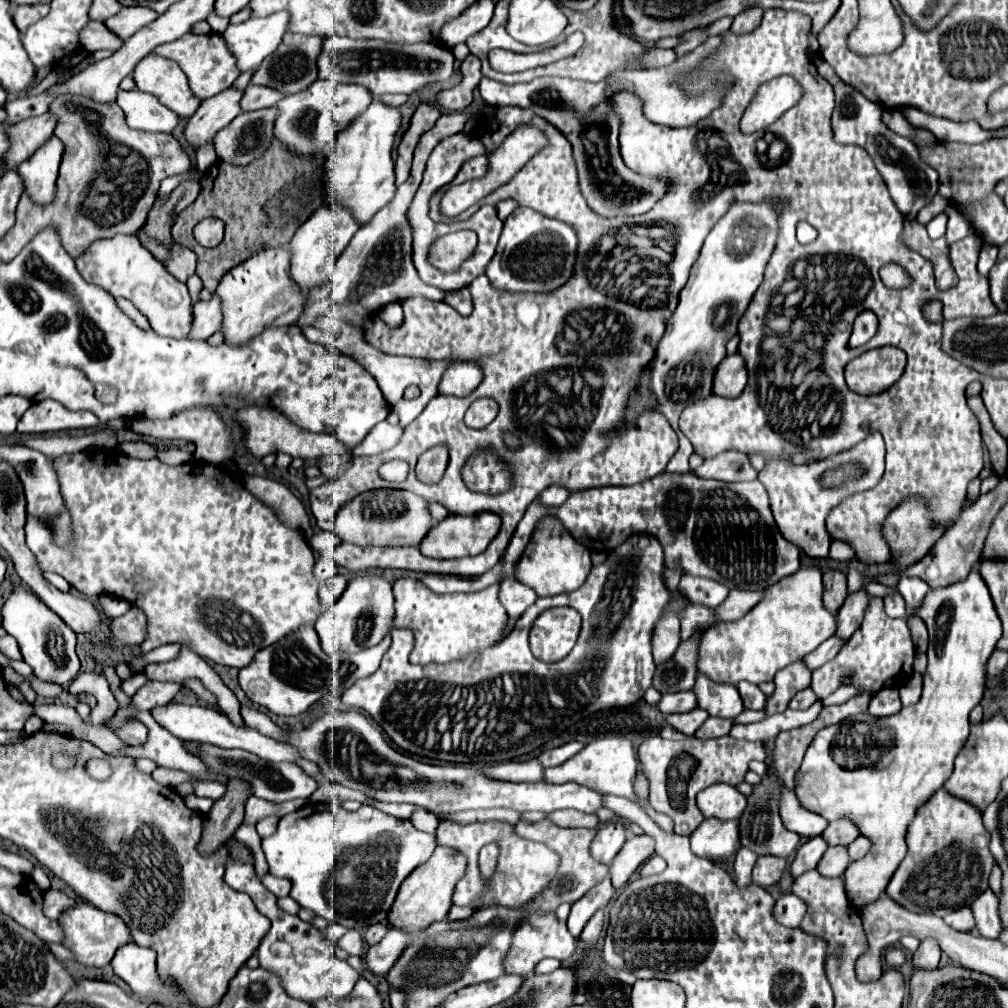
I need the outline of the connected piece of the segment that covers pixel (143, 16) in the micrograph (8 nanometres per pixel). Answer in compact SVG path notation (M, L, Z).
M122 7L116 15L108 17L108 21L104 21L104 25L114 35L120 35L120 39L128 39L138 29L152 23L156 17L158 17L158 13L154 13L148 7Z

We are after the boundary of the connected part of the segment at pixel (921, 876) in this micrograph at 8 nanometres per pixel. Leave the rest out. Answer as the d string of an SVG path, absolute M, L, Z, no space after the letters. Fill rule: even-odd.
M944 789L936 791L910 823L906 841L908 855L890 879L886 895L896 899L902 907L908 907L908 911L944 917L976 901L988 887L994 865L994 857L988 851L990 835L982 823L980 811L970 803L948 795Z

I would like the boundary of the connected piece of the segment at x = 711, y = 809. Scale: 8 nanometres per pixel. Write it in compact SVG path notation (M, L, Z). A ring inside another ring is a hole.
M716 783L700 791L696 803L706 819L714 817L720 821L730 821L742 815L746 807L746 797L736 787L728 787L726 783Z

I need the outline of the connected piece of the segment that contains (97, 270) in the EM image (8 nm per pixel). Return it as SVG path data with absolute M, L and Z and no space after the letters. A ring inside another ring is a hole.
M116 235L112 239L100 239L76 259L76 269L80 275L114 297L124 297L134 303L134 307L148 317L150 327L172 339L184 339L192 323L192 301L184 283L176 281L144 247L134 235Z

